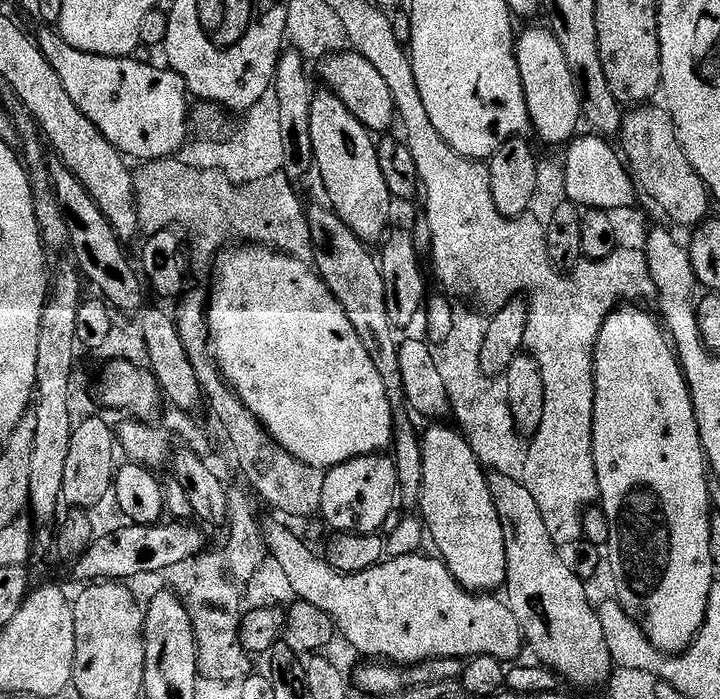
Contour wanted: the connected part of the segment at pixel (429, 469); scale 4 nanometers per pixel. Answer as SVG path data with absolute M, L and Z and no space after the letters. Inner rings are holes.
M436 422L431 425L432 429L428 433L423 433L420 441L420 449L422 450L422 458L424 459L424 489L420 492L420 499L418 501L419 515L422 517L423 523L426 525L427 535L430 540L436 543L439 559L444 561L444 564L450 570L450 574L457 580L460 585L467 591L477 594L492 594L497 590L495 588L503 589L508 579L508 551L506 550L506 538L504 537L504 527L498 518L498 510L494 506L494 498L488 489L488 477L486 469L480 463L480 459L474 454L474 450L470 446L468 437L464 435L459 427L453 426L451 428L448 422Z

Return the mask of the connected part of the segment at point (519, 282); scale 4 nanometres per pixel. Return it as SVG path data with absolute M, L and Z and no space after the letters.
M479 160L459 161L460 168L427 168L421 167L420 182L422 185L422 196L428 199L428 213L426 219L430 226L430 234L432 235L432 247L430 255L432 255L432 264L436 267L436 276L448 288L453 288L460 296L465 296L468 300L473 300L476 304L481 304L485 308L483 311L488 314L494 314L502 306L506 306L509 300L523 297L526 295L526 303L528 306L528 325L524 331L524 348L527 355L534 357L538 362L538 366L542 370L542 382L544 383L544 413L542 414L542 426L536 431L536 435L531 437L528 444L528 457L526 458L526 470L524 471L523 482L530 490L530 495L534 498L534 502L538 502L538 510L542 510L542 522L546 522L546 531L550 533L550 538L554 538L554 542L558 546L571 546L581 543L584 535L584 514L589 508L593 507L600 499L600 487L598 486L598 474L594 466L594 450L592 449L592 423L594 422L594 394L596 393L596 343L598 342L598 334L602 334L602 326L606 322L606 318L617 308L621 307L625 302L644 302L640 300L652 300L656 295L656 287L650 276L650 266L648 259L644 256L643 251L639 247L627 248L621 246L616 249L614 254L610 254L610 258L602 258L601 260L582 259L580 263L571 270L570 275L561 274L555 265L552 264L550 254L547 253L547 238L545 236L545 225L536 220L532 214L525 214L515 218L503 216L498 210L498 206L494 206L494 194L490 194L490 170L487 163Z

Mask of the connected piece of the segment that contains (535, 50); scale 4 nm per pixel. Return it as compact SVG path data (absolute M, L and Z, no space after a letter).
M551 27L521 31L516 41L516 61L522 74L528 119L534 132L536 128L537 134L548 144L567 145L577 135L576 127L582 124L580 92L574 74L570 74L570 62L566 62L566 54Z

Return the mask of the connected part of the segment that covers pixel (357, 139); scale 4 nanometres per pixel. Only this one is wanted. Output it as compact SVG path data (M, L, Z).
M327 90L313 95L310 106L310 142L314 168L320 171L320 180L328 191L327 203L332 211L354 230L357 238L365 242L379 241L389 231L388 219L392 216L394 198L386 178L382 178L382 166L378 166L377 141L373 133L364 127L337 96Z

